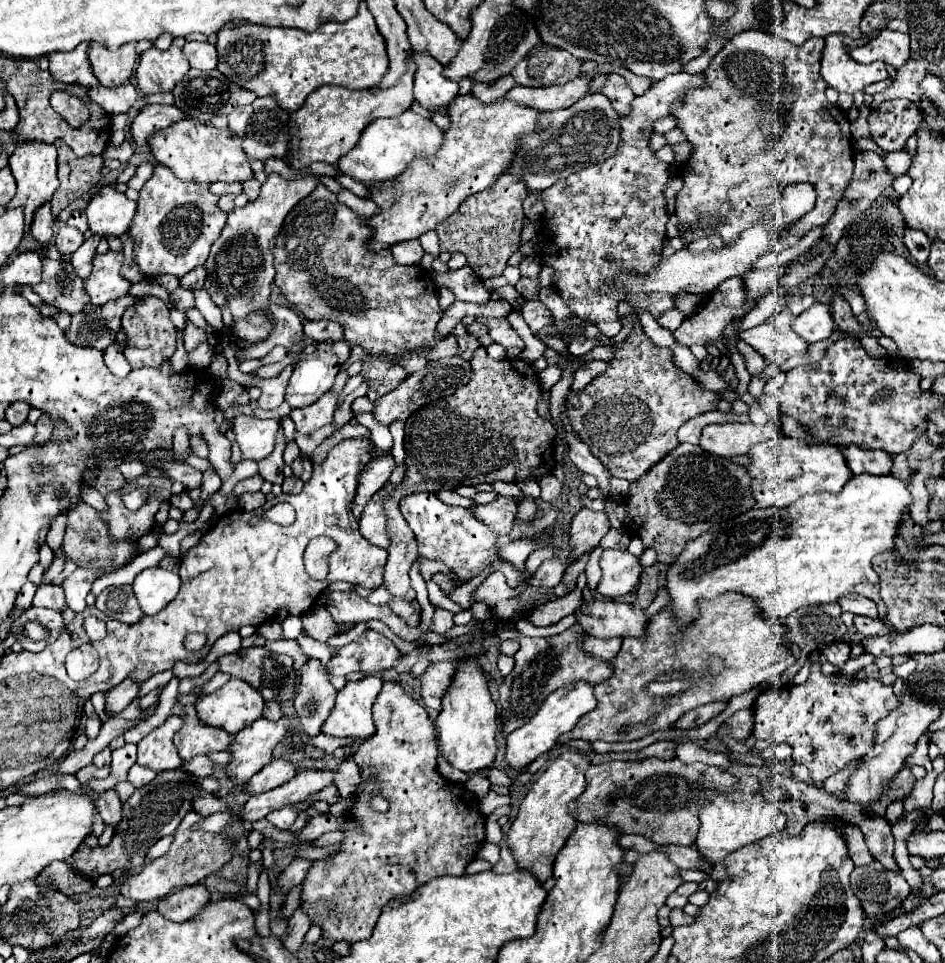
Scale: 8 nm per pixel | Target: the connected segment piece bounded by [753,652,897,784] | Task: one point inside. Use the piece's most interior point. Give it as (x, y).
(796, 715)

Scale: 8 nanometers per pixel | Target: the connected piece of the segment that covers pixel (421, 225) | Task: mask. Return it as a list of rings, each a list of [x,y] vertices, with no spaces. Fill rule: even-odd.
[[[473,94],[457,96],[449,106],[449,114],[451,114],[451,128],[445,132],[443,146],[433,158],[429,160],[417,158],[411,164],[411,168],[405,170],[405,174],[399,176],[397,180],[373,186],[369,198],[381,206],[381,214],[367,220],[367,226],[373,228],[371,248],[375,252],[389,248],[397,242],[419,238],[421,234],[433,230],[441,220],[451,216],[465,198],[495,184],[497,178],[509,170],[509,164],[513,162],[513,156],[517,154],[519,148],[519,138],[537,132],[539,116],[541,116],[535,108],[525,108],[523,104],[513,104],[511,100],[505,98],[489,104],[481,104],[481,100],[477,100]]]

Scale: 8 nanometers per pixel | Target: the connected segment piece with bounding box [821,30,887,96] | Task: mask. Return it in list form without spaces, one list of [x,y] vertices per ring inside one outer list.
[[[879,30],[859,39],[851,39],[843,34],[827,36],[827,46],[821,58],[821,76],[823,80],[837,92],[855,94],[865,90],[865,86],[885,80],[887,68],[881,62],[873,62],[869,66],[857,64],[847,51],[859,47],[879,35]]]

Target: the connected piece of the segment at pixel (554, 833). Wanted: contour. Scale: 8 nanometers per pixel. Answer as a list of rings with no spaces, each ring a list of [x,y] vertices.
[[[567,750],[537,776],[527,796],[521,800],[517,818],[507,834],[507,846],[513,850],[519,868],[533,872],[539,882],[545,882],[553,876],[551,872],[555,858],[577,826],[577,820],[573,820],[569,814],[569,802],[577,800],[585,792],[585,772],[589,766],[591,764],[577,750]]]

